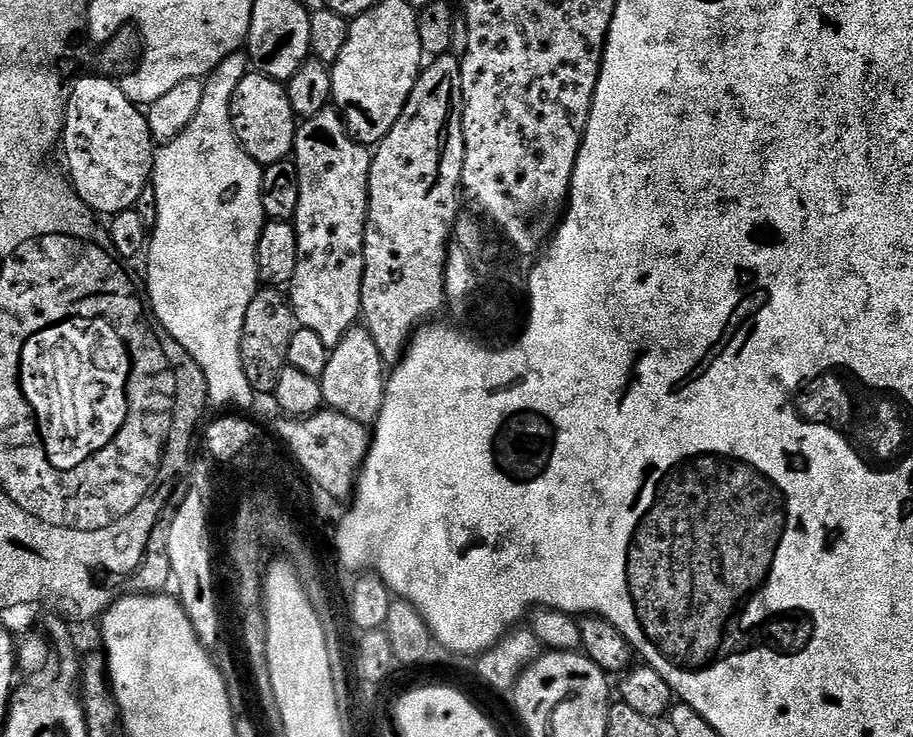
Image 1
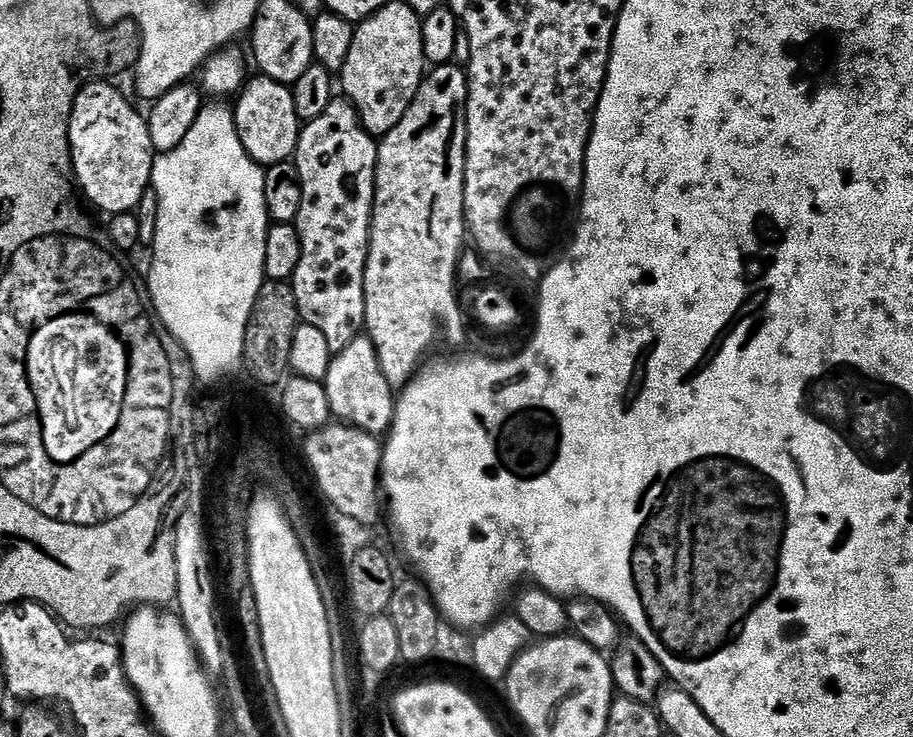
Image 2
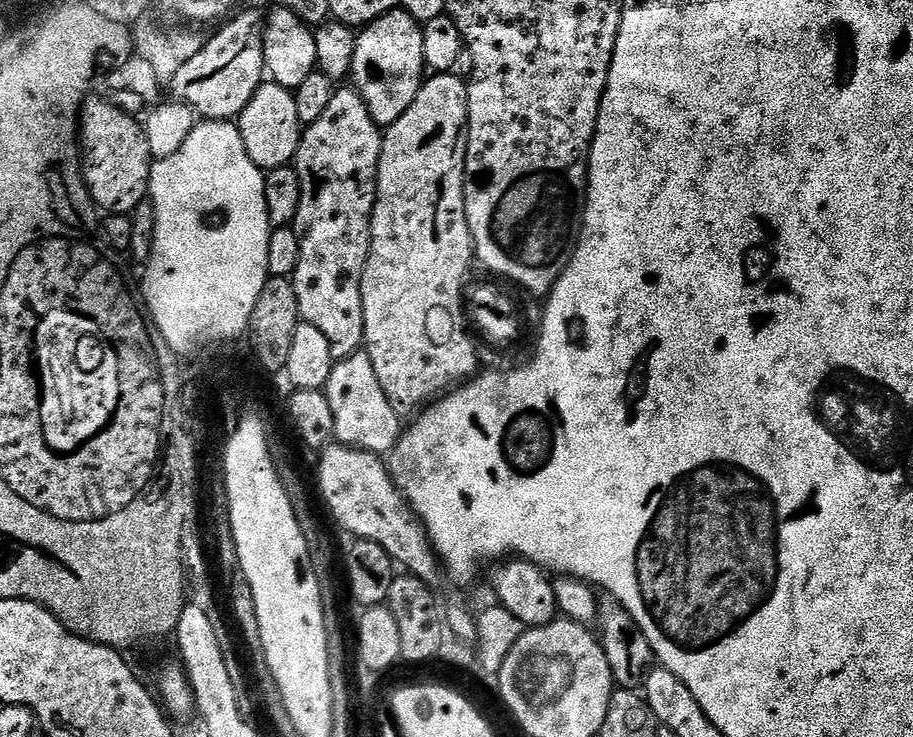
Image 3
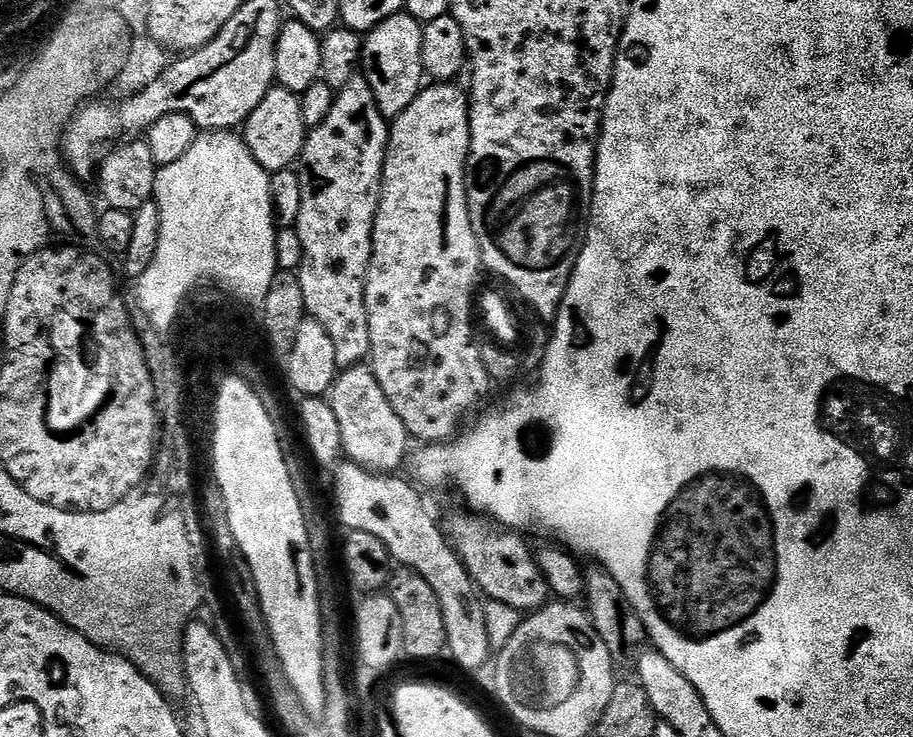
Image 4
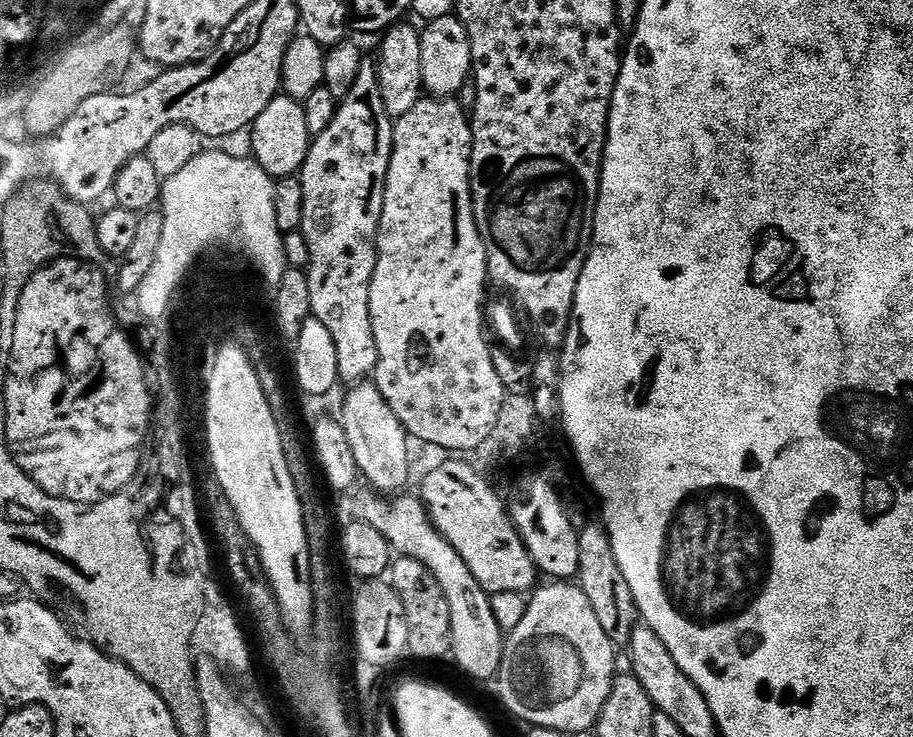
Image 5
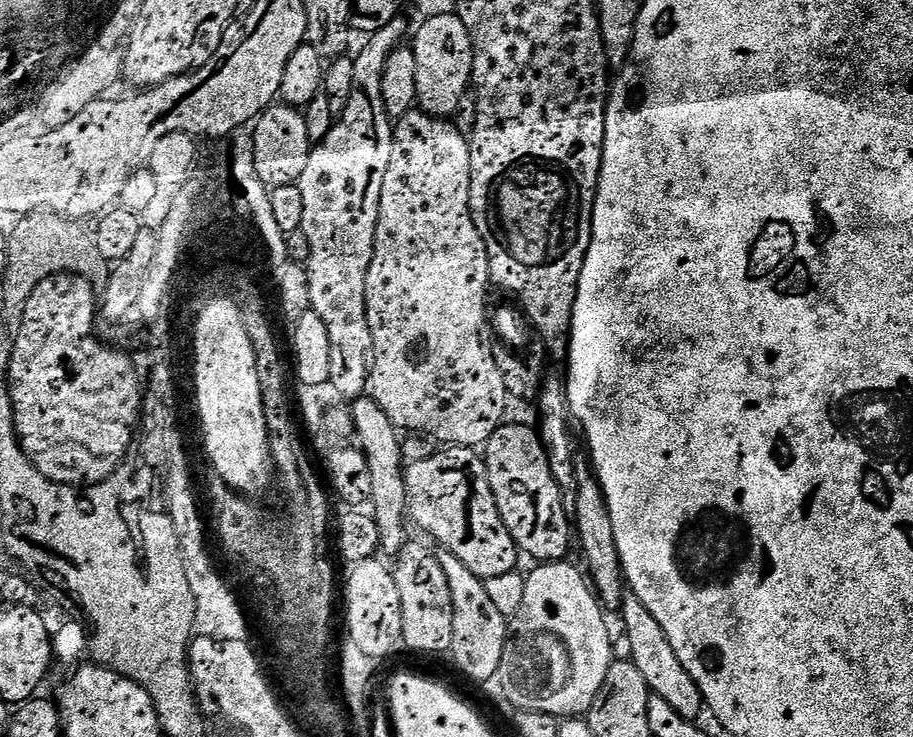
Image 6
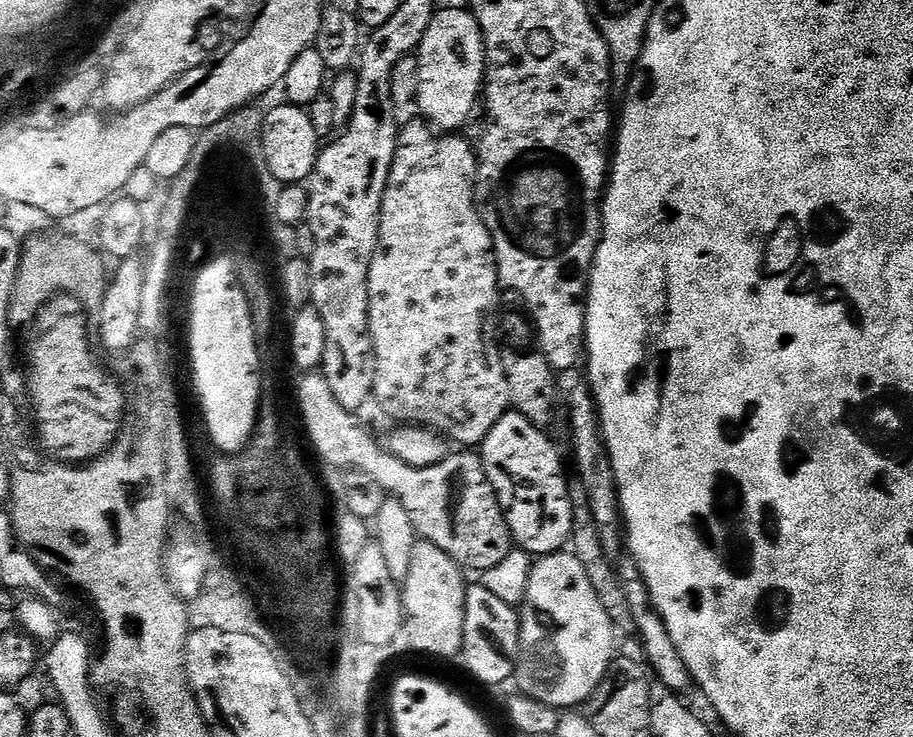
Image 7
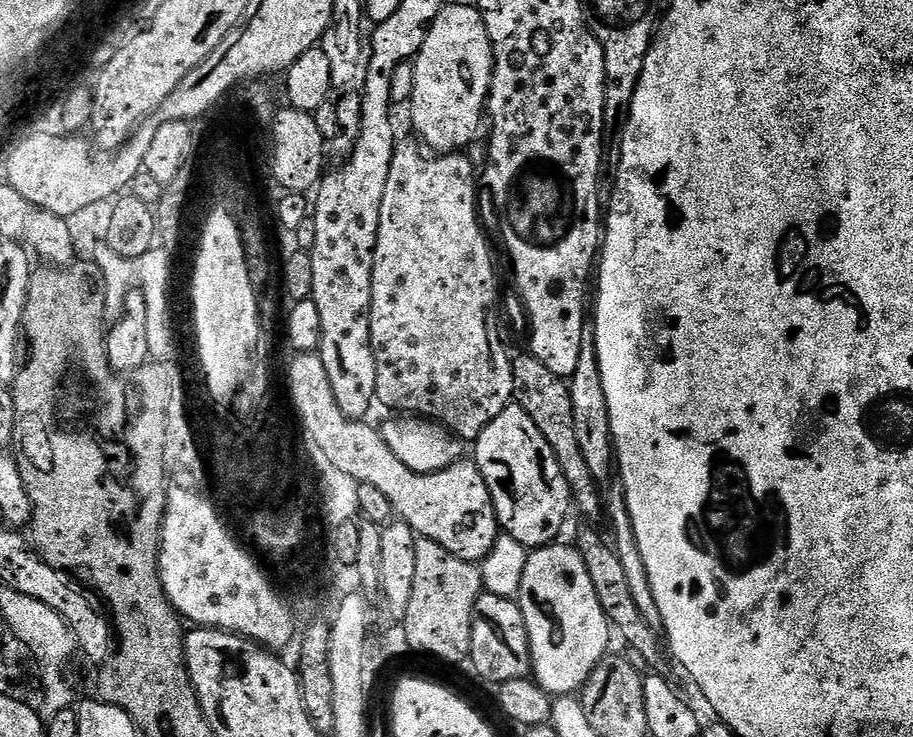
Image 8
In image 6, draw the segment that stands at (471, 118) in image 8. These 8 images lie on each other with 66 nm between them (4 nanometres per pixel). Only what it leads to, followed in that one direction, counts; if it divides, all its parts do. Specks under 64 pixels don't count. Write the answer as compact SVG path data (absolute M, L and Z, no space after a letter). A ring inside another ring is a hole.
M442 14L429 16L416 32L414 51L418 62L418 104L421 109L436 114L452 114L460 108L476 72L476 45L472 31L465 24L463 15Z

